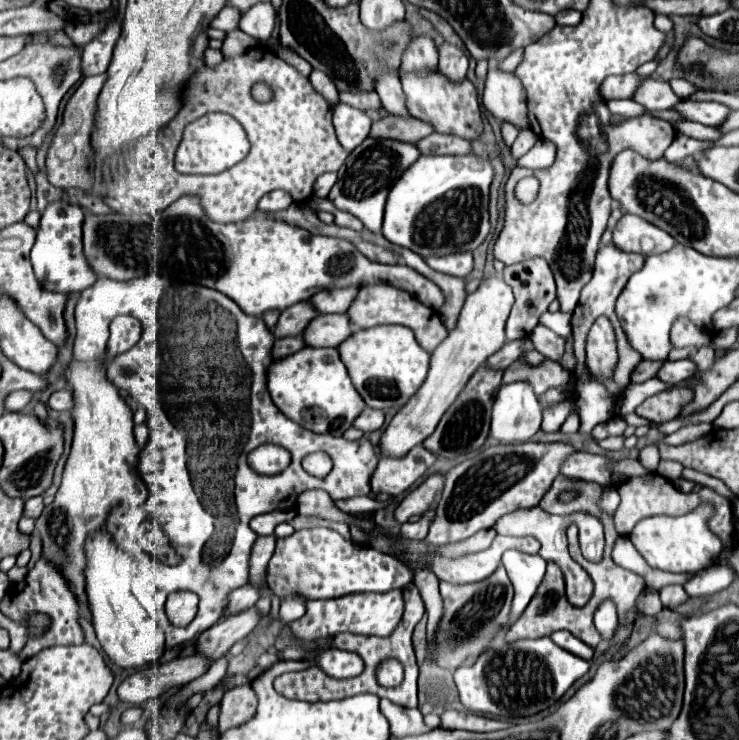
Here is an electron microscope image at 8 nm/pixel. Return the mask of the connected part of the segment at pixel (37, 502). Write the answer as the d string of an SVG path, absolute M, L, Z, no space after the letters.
M34 496L34 498L30 498L30 500L26 500L26 510L24 510L24 516L30 518L38 518L40 516L40 512L42 512L42 496Z

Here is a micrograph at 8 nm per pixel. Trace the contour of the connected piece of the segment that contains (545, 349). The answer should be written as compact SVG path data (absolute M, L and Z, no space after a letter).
M538 324L538 326L532 330L530 340L532 340L534 348L536 348L540 354L548 356L550 360L558 360L558 358L560 358L560 352L564 352L564 344L566 344L566 340L564 340L562 336L554 334L550 328L546 328L546 326L542 326L542 324Z

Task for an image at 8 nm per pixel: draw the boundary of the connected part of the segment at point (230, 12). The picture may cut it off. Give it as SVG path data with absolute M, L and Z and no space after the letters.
M226 4L226 6L222 8L220 16L216 16L216 18L210 22L210 26L212 26L212 28L218 28L218 30L224 30L224 32L230 32L232 28L236 28L238 20L240 20L238 8L234 8L232 4Z

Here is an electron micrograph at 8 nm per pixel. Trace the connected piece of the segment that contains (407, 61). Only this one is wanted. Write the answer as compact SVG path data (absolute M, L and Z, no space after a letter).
M416 36L410 40L406 52L402 54L402 70L416 68L436 68L436 46L430 36Z

